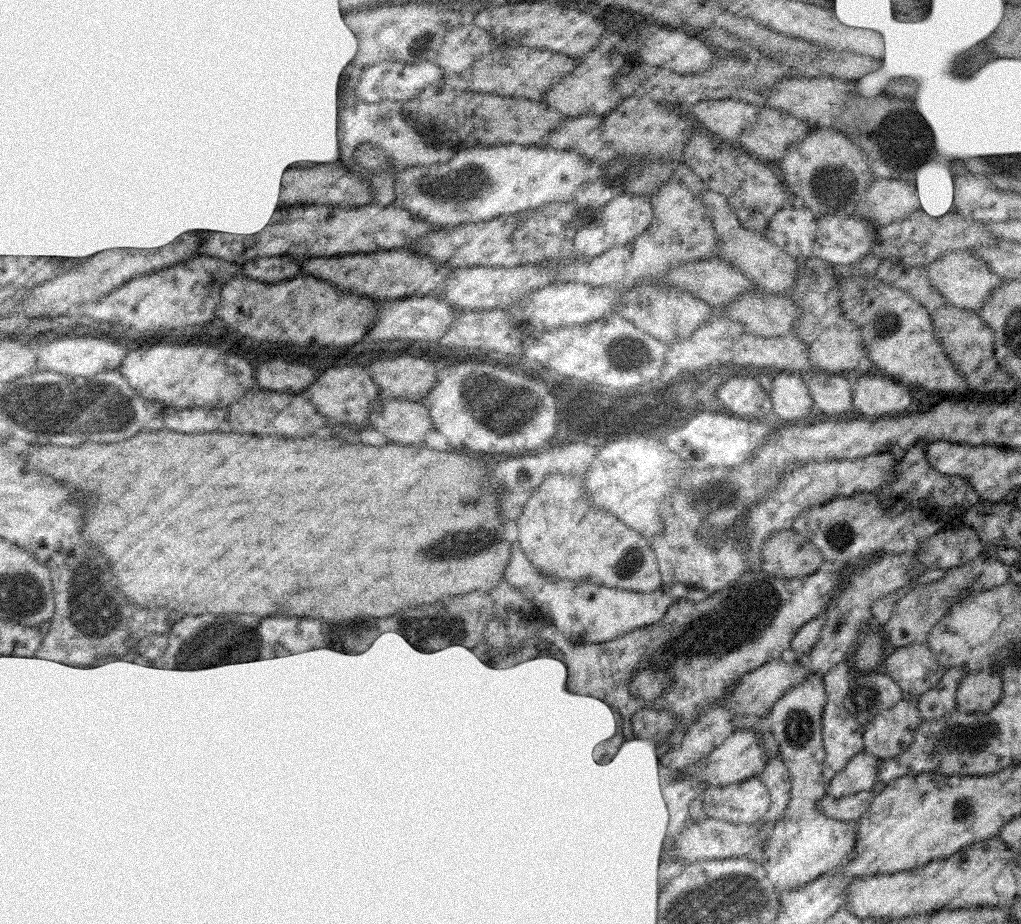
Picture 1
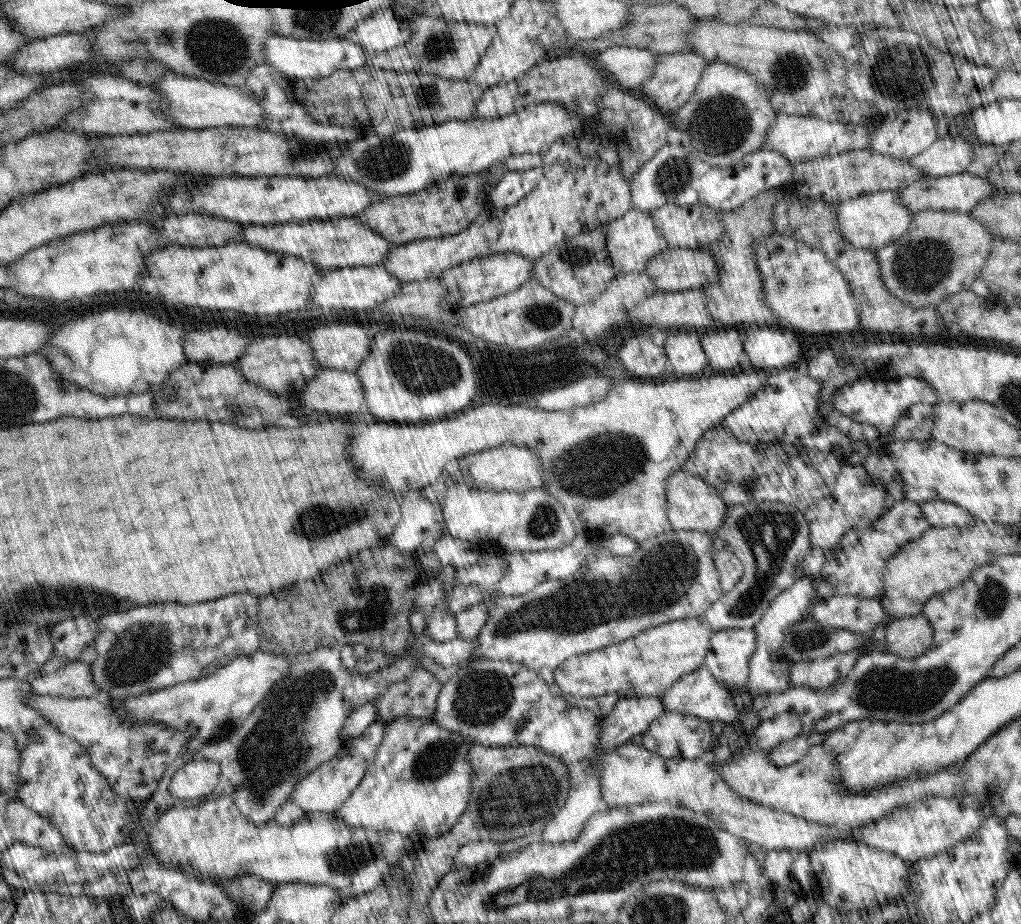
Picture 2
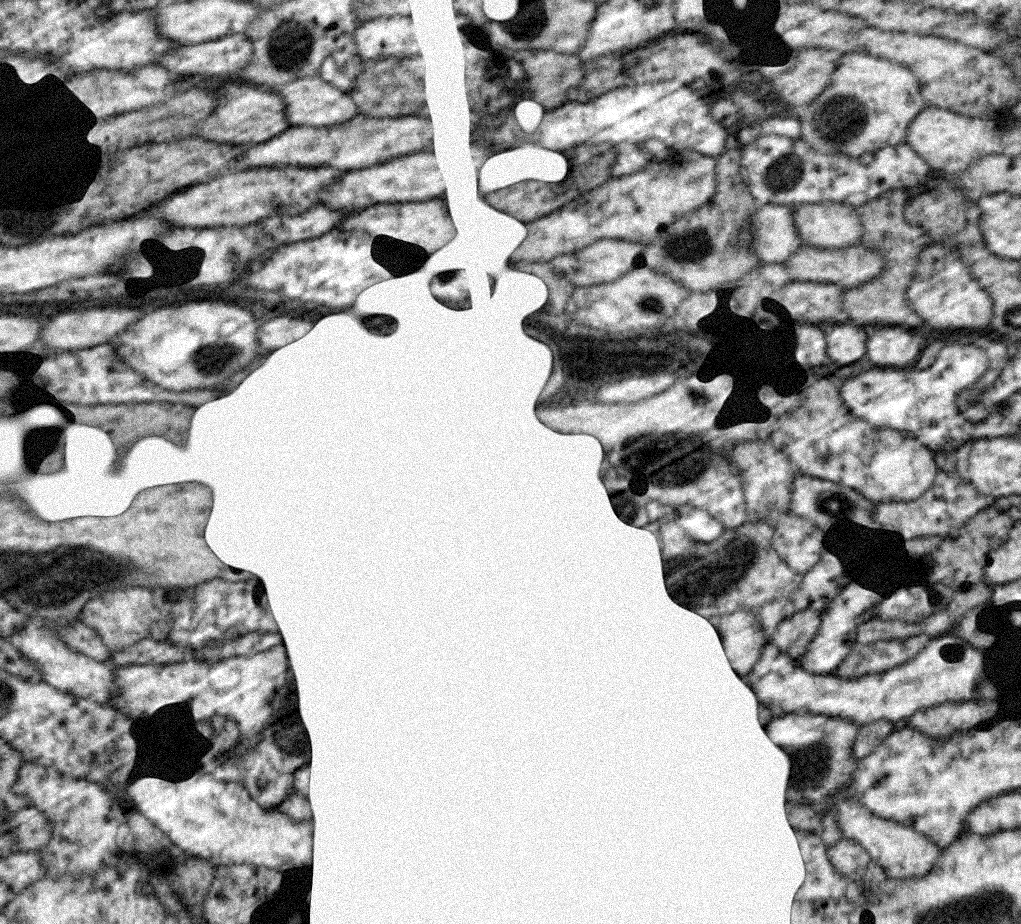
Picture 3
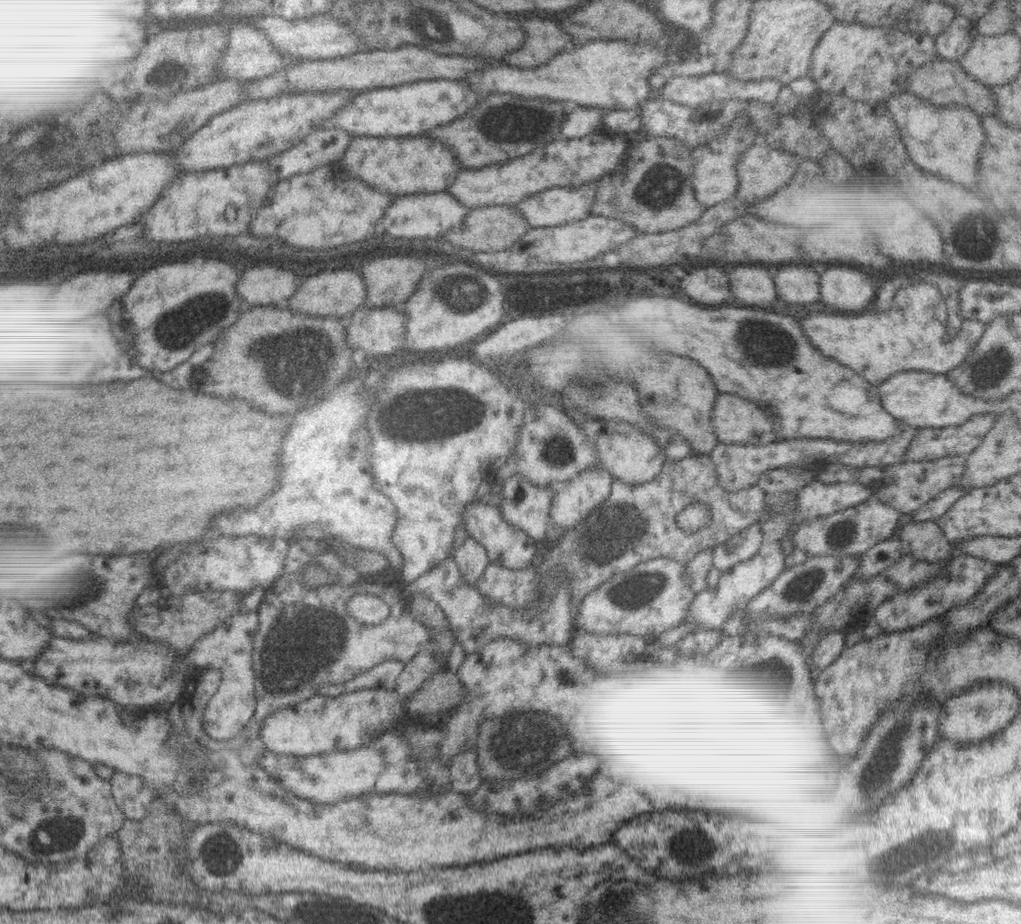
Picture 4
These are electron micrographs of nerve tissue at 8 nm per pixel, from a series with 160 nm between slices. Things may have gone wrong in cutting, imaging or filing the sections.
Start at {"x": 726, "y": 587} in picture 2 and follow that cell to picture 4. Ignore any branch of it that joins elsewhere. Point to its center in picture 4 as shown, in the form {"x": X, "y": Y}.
{"x": 739, "y": 465}

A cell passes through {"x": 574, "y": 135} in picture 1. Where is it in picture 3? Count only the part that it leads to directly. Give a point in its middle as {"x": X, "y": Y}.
{"x": 605, "y": 73}

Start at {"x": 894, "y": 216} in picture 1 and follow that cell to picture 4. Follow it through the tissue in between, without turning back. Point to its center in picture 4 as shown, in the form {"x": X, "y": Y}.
{"x": 874, "y": 64}

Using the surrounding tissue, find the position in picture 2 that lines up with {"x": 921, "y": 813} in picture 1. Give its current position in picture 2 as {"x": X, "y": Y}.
{"x": 863, "y": 759}

